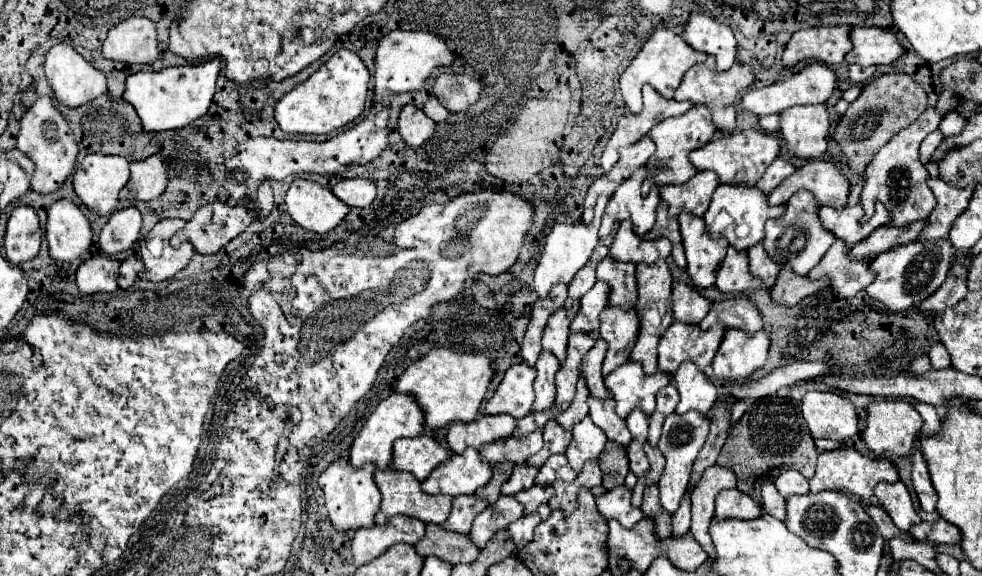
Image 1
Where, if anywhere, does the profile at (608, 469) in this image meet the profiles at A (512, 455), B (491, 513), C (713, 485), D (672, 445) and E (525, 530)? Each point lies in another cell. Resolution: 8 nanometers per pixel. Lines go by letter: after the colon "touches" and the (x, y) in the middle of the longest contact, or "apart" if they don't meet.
A: apart
B: apart
C: apart
D: apart
E: apart

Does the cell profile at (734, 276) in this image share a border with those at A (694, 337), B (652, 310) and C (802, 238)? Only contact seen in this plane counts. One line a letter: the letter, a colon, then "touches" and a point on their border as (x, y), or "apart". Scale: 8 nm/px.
A: apart
B: apart
C: apart

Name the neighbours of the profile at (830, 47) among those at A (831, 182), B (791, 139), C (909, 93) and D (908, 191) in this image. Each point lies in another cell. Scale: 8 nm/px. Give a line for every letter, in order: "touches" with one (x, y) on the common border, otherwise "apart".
A: apart
B: apart
C: apart
D: apart

